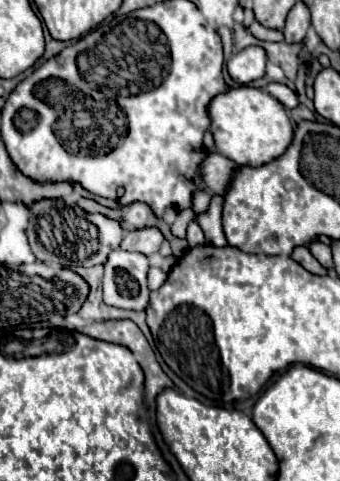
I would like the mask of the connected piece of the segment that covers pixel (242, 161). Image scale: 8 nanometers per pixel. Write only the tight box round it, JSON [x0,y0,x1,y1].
[209,85,293,167]

